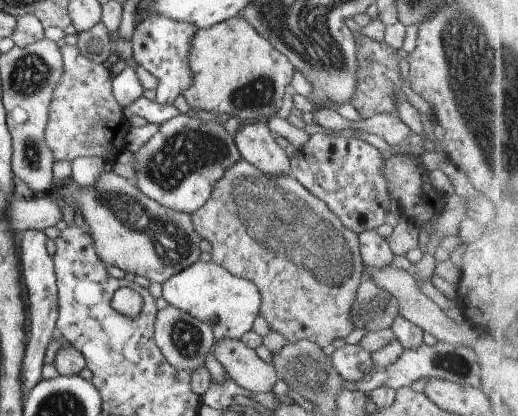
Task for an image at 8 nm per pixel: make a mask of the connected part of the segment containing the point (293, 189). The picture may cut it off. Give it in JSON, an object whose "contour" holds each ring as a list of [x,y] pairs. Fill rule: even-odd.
{"contour":[[[240,158],[224,170],[224,173],[212,186],[208,199],[190,214],[190,219],[198,237],[209,243],[208,253],[211,261],[223,267],[232,275],[252,282],[257,287],[261,297],[258,315],[266,321],[270,332],[279,333],[288,341],[310,340],[322,348],[332,343],[334,339],[344,339],[352,331],[354,327],[351,322],[351,307],[363,271],[361,255],[359,254],[359,235],[350,231],[350,228],[344,227],[341,221],[328,209],[327,205],[321,199],[314,197],[305,187],[302,187],[290,173],[267,174],[257,170],[253,165]]]}

